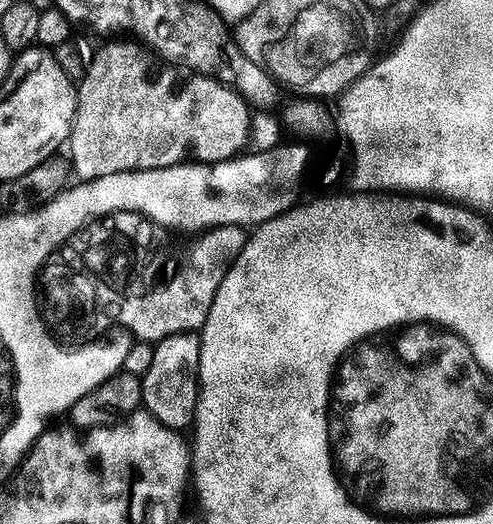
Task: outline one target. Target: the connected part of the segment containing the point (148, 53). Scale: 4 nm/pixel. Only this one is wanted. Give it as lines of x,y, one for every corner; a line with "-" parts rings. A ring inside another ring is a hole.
111,39
108,45
103,45
99,50
96,51
95,54
90,55
89,60
86,62
86,73
82,80
78,82
77,85
77,96
75,99
75,122
71,124
71,136
69,138
69,149
71,145
71,153
69,152
69,160
71,162
71,167
74,173
74,176
78,178
79,181
92,181
93,179
97,179
101,175
117,175
121,171
137,171
138,169
164,169
165,167
169,167
170,165
177,165
188,160
187,157
192,153
194,160
199,163
210,163
213,161
229,161
232,157
242,154
244,150
248,148
249,138
251,135
251,119
253,116
252,110
249,108
246,101
243,100
242,97
239,96
238,93
235,92
234,89
231,88
230,85
223,84
222,81
216,80
214,77
208,75
191,75
193,77
189,78
188,81
179,82
179,73
178,68
172,67
167,63
159,63
161,65
155,65
155,61
157,62
157,57
154,52
147,45
140,43
138,40
130,39
131,41
113,41
117,39

